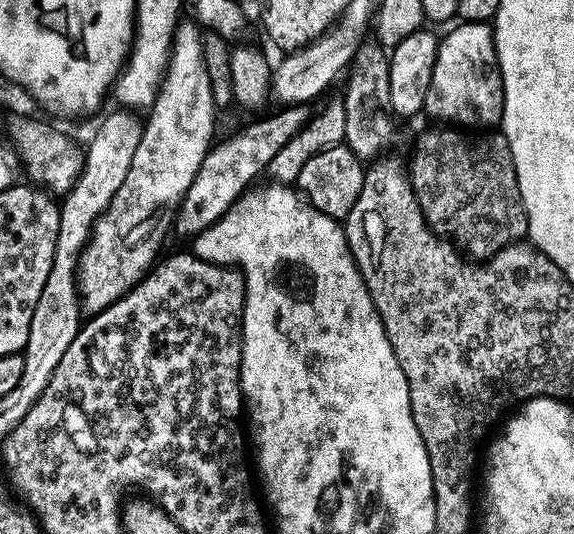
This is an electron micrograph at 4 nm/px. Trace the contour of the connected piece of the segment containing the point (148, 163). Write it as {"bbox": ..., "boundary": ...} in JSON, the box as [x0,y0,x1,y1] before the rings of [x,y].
{"bbox":[78,21,218,315],"boundary":[[[177,21],[176,31],[172,33],[172,48],[168,55],[168,65],[156,91],[155,99],[151,103],[152,116],[146,120],[140,143],[134,152],[134,160],[130,160],[130,168],[118,192],[110,200],[106,209],[101,212],[100,217],[92,223],[86,245],[78,255],[78,298],[83,309],[85,311],[88,309],[89,315],[99,314],[113,302],[119,301],[149,273],[150,267],[157,261],[155,252],[136,249],[151,236],[152,230],[159,228],[160,222],[156,218],[162,217],[171,206],[172,209],[179,207],[198,168],[214,146],[212,133],[216,130],[218,107],[212,95],[210,72],[204,59],[204,34],[199,21],[184,21]]]}

